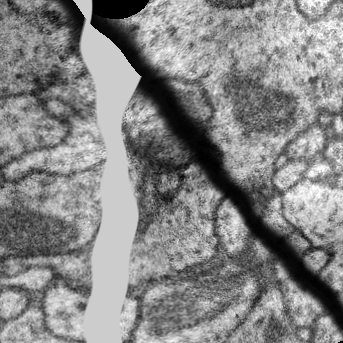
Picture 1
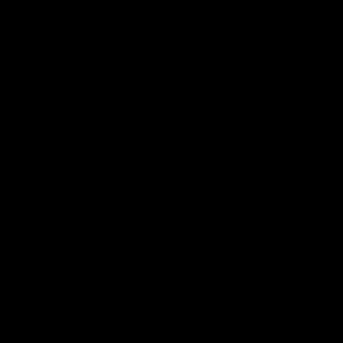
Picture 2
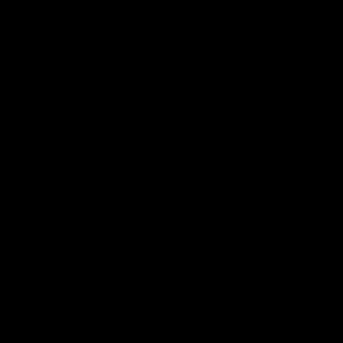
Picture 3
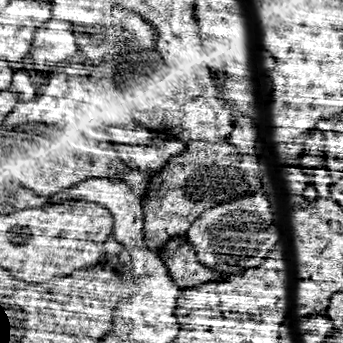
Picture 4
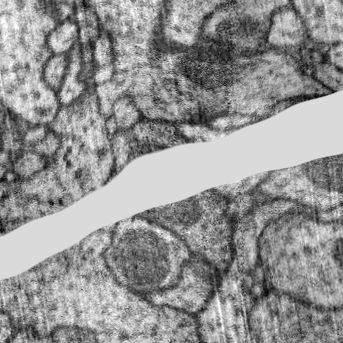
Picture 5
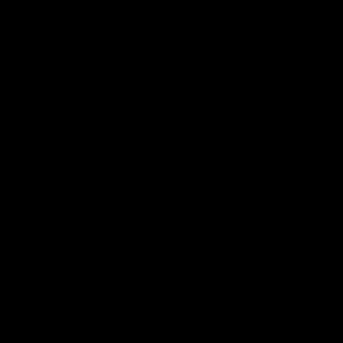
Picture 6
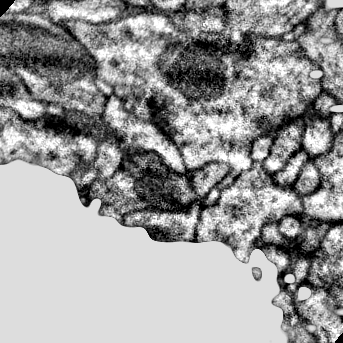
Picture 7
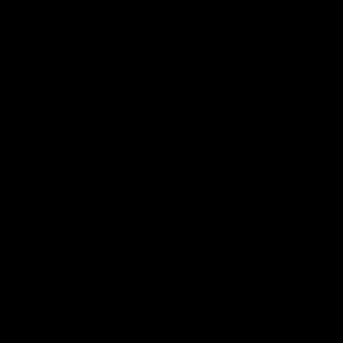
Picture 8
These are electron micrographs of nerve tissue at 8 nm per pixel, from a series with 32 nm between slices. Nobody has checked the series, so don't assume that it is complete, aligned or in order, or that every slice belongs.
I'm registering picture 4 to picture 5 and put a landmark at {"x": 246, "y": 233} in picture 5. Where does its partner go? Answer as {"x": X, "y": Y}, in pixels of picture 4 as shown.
{"x": 129, "y": 212}

